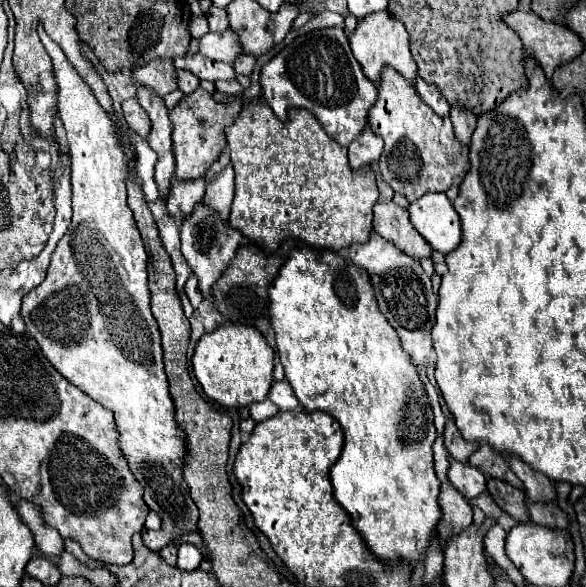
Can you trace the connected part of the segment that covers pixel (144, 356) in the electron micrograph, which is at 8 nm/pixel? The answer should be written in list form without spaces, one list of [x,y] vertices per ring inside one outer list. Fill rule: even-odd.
[[[39,24],[39,38],[53,62],[53,76],[57,82],[57,112],[67,132],[67,144],[71,152],[71,184],[73,184],[73,220],[69,230],[59,240],[47,278],[41,286],[33,288],[21,308],[21,316],[27,324],[27,334],[31,334],[41,346],[45,358],[79,390],[91,396],[95,402],[105,406],[115,414],[119,430],[119,446],[125,452],[131,472],[145,486],[145,504],[165,520],[159,532],[145,530],[143,542],[151,550],[161,550],[163,546],[175,542],[179,536],[189,532],[199,532],[197,520],[199,510],[191,500],[189,486],[183,480],[183,464],[187,456],[187,436],[175,424],[175,406],[169,394],[161,332],[151,314],[151,294],[147,288],[147,262],[145,248],[139,230],[133,220],[133,212],[127,206],[127,176],[129,160],[125,156],[121,134],[115,122],[109,118],[105,108],[97,102],[89,84],[79,76],[73,64],[67,60],[59,44],[55,44],[49,34]]]

